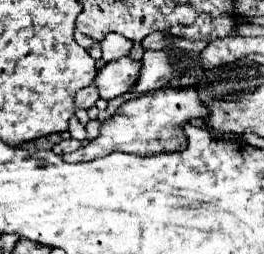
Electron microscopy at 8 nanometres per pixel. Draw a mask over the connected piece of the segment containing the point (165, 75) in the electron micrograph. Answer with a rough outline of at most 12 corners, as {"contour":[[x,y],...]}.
{"contour":[[146,50],[130,94],[164,88],[176,76],[166,52]]}

